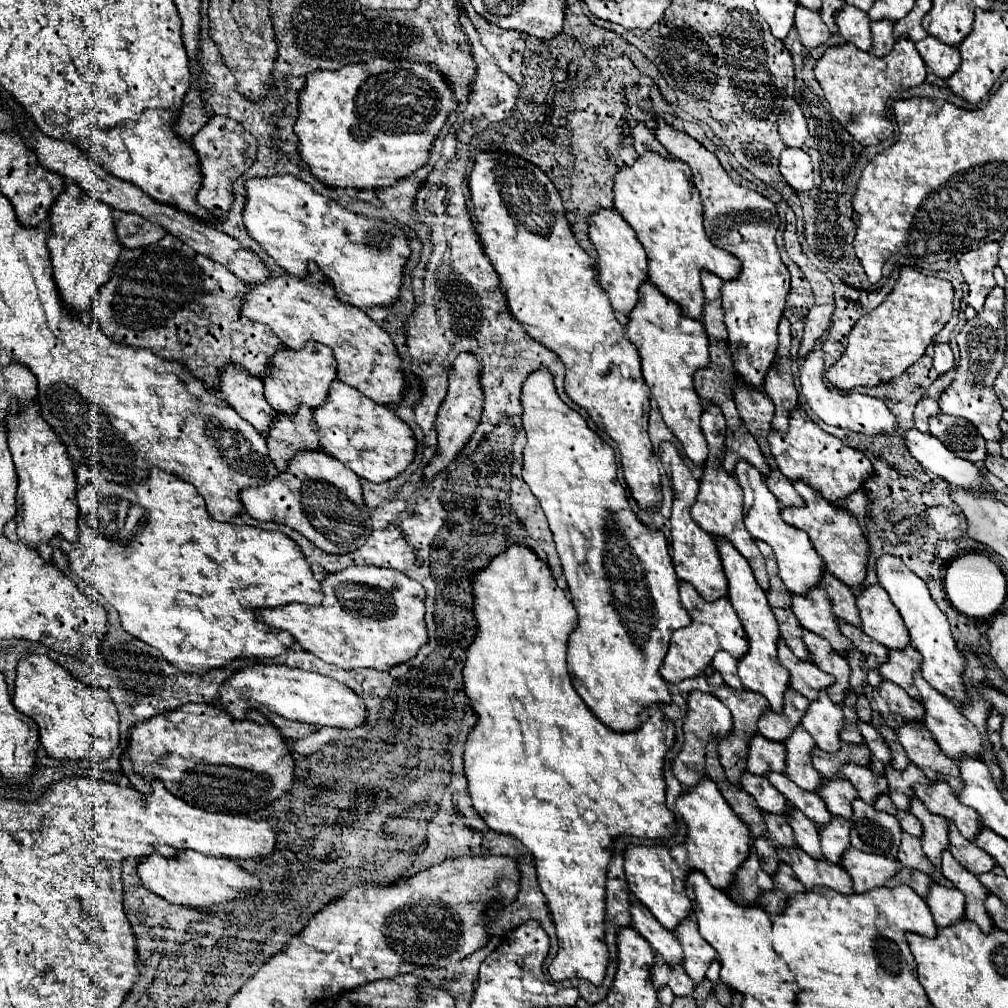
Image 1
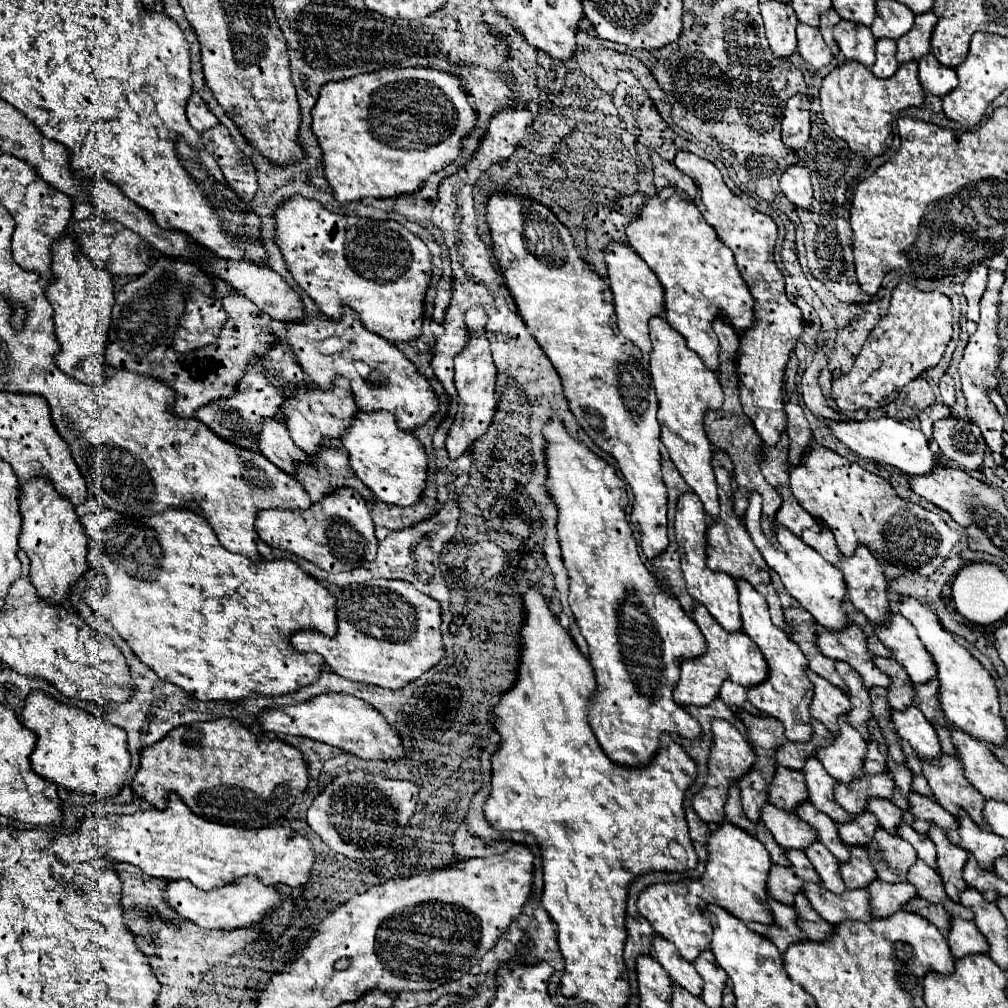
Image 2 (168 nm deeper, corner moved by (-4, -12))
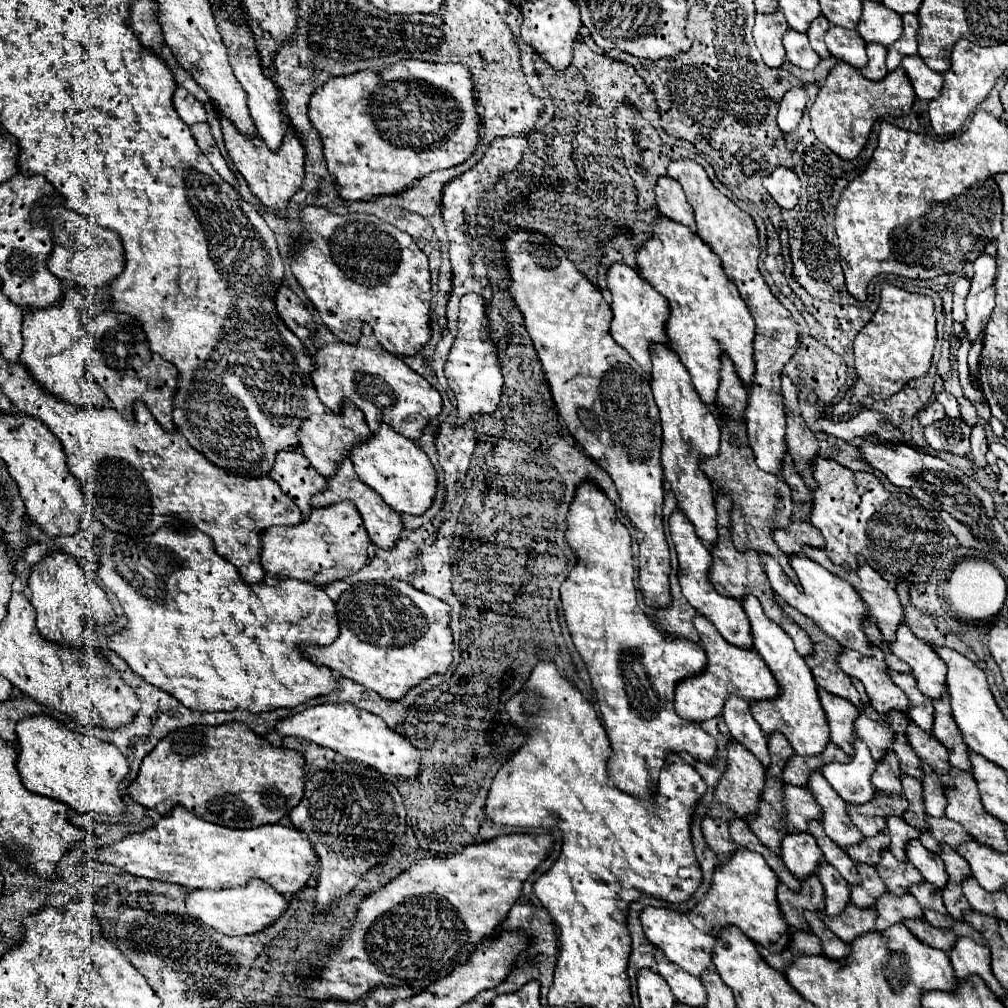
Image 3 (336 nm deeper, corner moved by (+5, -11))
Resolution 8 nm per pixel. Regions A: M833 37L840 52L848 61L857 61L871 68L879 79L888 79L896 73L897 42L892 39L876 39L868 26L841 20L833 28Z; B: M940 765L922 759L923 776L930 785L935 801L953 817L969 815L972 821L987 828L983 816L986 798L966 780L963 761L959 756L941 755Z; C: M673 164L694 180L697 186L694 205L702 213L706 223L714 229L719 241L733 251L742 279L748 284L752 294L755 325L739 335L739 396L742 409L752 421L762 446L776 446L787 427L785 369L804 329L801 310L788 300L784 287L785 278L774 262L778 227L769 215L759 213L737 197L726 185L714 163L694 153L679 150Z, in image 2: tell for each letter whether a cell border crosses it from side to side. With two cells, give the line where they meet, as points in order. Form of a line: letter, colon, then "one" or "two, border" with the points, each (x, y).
A: two, border (877, 39), (874, 46), (875, 60), (871, 67)
B: one
C: one

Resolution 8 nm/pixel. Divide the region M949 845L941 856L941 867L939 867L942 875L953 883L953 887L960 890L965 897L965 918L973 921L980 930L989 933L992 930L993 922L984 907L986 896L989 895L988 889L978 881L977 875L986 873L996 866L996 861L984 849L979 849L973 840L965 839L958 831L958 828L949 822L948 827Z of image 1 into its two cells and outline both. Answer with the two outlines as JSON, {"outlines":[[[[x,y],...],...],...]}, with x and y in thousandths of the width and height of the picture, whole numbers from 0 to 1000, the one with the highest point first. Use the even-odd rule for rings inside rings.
{"outlines":[[[[941,815],[940,820],[942,846],[960,865],[965,868],[978,866],[988,859],[988,854],[976,842],[971,842],[965,833],[957,832],[950,821]]],[[[941,842],[935,845],[934,852],[933,865],[957,890],[957,911],[965,914],[975,925],[981,926],[985,915],[976,900],[978,889],[981,888],[980,882],[970,874],[968,868],[963,867],[950,856]]]]}

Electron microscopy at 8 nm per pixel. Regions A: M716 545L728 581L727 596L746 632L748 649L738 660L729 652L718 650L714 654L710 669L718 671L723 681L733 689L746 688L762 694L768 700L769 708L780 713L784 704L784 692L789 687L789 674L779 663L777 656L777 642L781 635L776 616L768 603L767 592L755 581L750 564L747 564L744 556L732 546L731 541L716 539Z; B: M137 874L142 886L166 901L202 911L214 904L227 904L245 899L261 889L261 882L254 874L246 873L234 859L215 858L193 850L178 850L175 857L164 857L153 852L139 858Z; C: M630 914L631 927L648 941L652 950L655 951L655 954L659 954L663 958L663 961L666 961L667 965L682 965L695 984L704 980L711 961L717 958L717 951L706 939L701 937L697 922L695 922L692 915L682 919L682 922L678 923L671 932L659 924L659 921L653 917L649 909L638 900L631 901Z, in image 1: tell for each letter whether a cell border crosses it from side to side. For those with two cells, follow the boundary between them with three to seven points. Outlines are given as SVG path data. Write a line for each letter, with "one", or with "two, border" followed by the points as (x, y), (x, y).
A: two, border (737, 660), (736, 675), (744, 688)
B: one
C: two, border (671, 932), (679, 943), (682, 952), (681, 964)

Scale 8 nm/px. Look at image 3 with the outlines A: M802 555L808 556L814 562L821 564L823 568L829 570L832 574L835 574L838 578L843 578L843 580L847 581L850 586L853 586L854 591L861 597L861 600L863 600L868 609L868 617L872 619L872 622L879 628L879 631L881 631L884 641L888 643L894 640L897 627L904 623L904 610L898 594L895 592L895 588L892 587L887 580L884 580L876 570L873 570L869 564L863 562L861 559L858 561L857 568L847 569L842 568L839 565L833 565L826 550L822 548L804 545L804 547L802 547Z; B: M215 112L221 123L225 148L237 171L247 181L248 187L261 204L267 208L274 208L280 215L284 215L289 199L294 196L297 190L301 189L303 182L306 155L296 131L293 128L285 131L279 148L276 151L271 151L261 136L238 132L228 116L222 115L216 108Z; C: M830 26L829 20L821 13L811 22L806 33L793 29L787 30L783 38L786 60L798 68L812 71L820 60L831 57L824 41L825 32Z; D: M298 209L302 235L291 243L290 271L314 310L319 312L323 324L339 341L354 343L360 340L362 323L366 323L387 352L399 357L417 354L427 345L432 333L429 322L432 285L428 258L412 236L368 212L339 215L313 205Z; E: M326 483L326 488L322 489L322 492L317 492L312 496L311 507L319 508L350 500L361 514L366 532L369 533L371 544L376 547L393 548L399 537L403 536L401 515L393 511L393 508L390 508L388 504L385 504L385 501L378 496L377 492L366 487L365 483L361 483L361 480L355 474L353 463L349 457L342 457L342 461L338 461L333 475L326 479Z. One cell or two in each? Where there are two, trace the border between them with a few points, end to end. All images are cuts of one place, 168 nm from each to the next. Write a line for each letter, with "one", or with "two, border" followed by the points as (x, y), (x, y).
A: one
B: one
C: two, border (806, 32), (810, 45), (821, 59)
D: one
E: one

